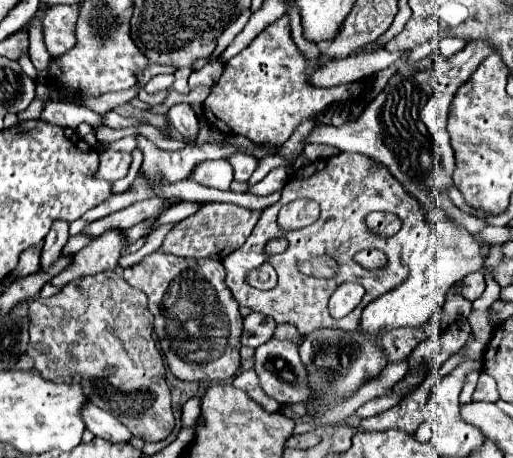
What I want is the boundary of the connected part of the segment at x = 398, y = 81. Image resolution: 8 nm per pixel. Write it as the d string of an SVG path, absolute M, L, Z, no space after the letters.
M485 39L469 41L467 47L451 59L431 53L421 61L407 61L389 79L387 87L367 105L365 113L341 127L319 125L307 137L309 143L327 143L347 153L361 153L377 159L389 167L389 173L401 181L401 185L421 201L425 217L445 217L445 213L435 205L433 187L445 189L453 183L451 175L455 169L453 149L449 145L447 115L455 91L477 71L481 61L495 53Z

